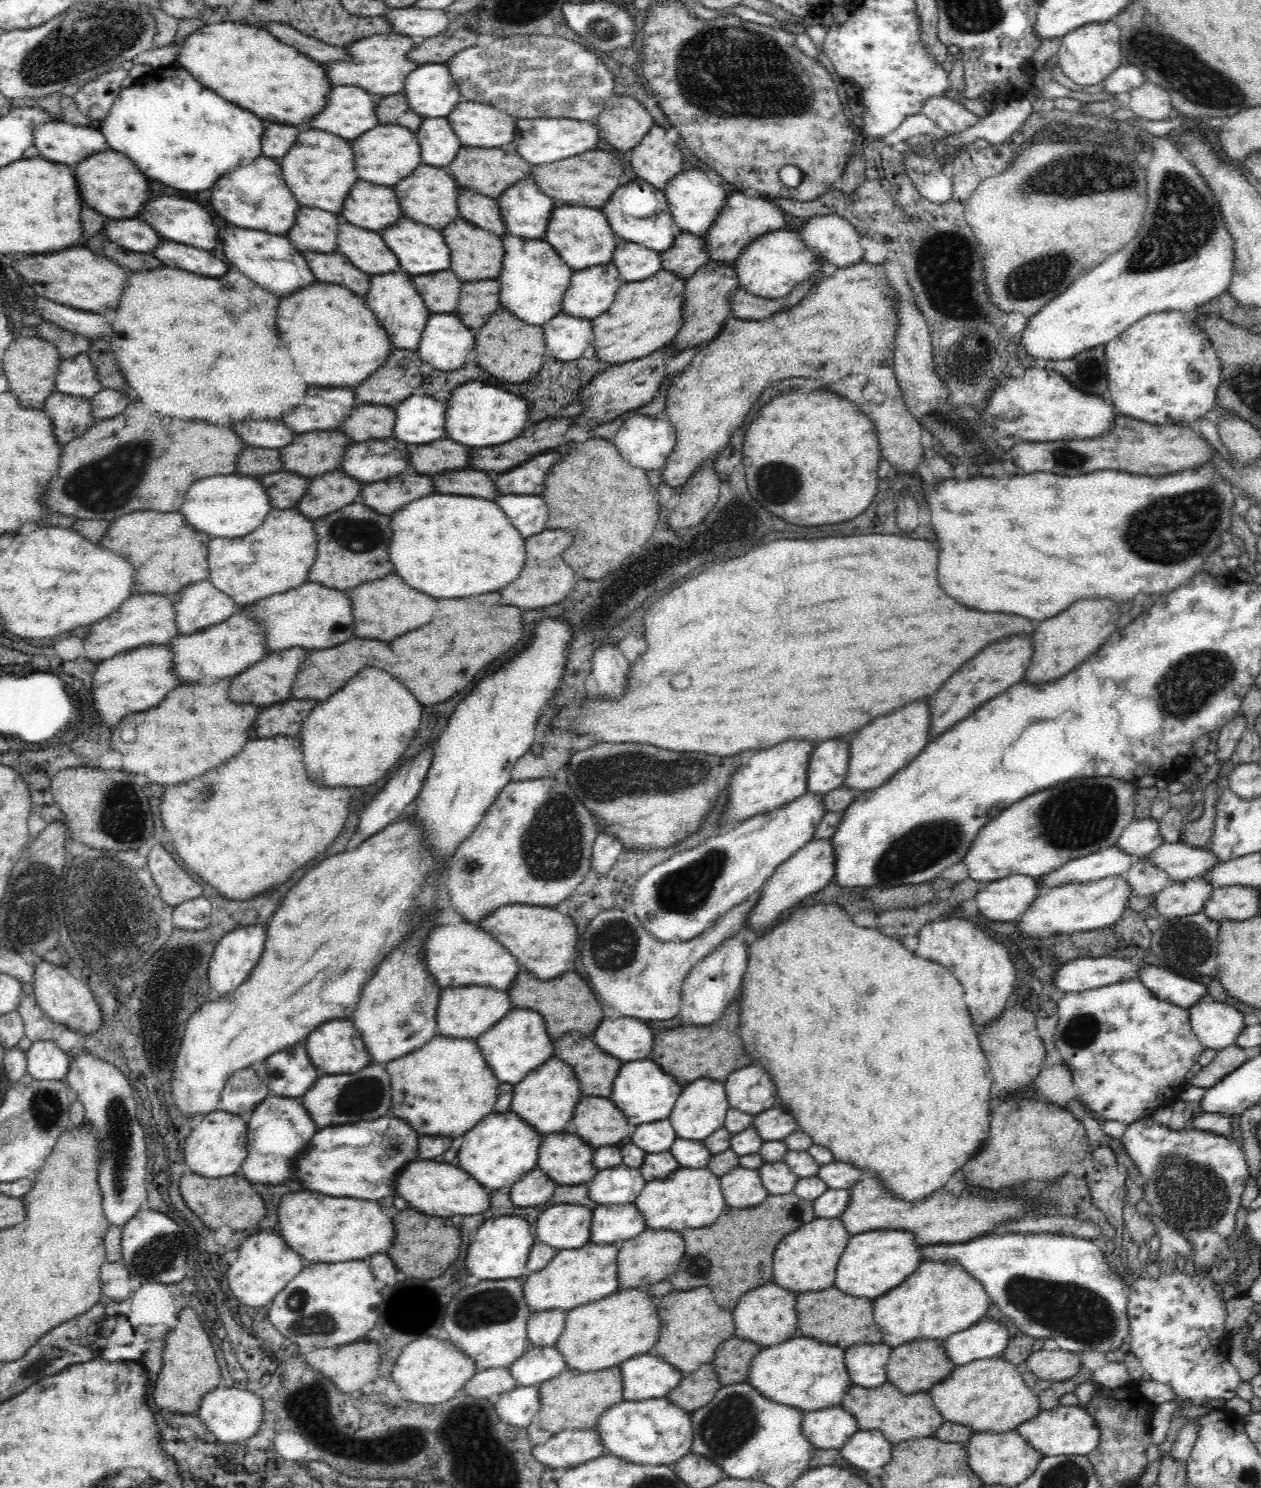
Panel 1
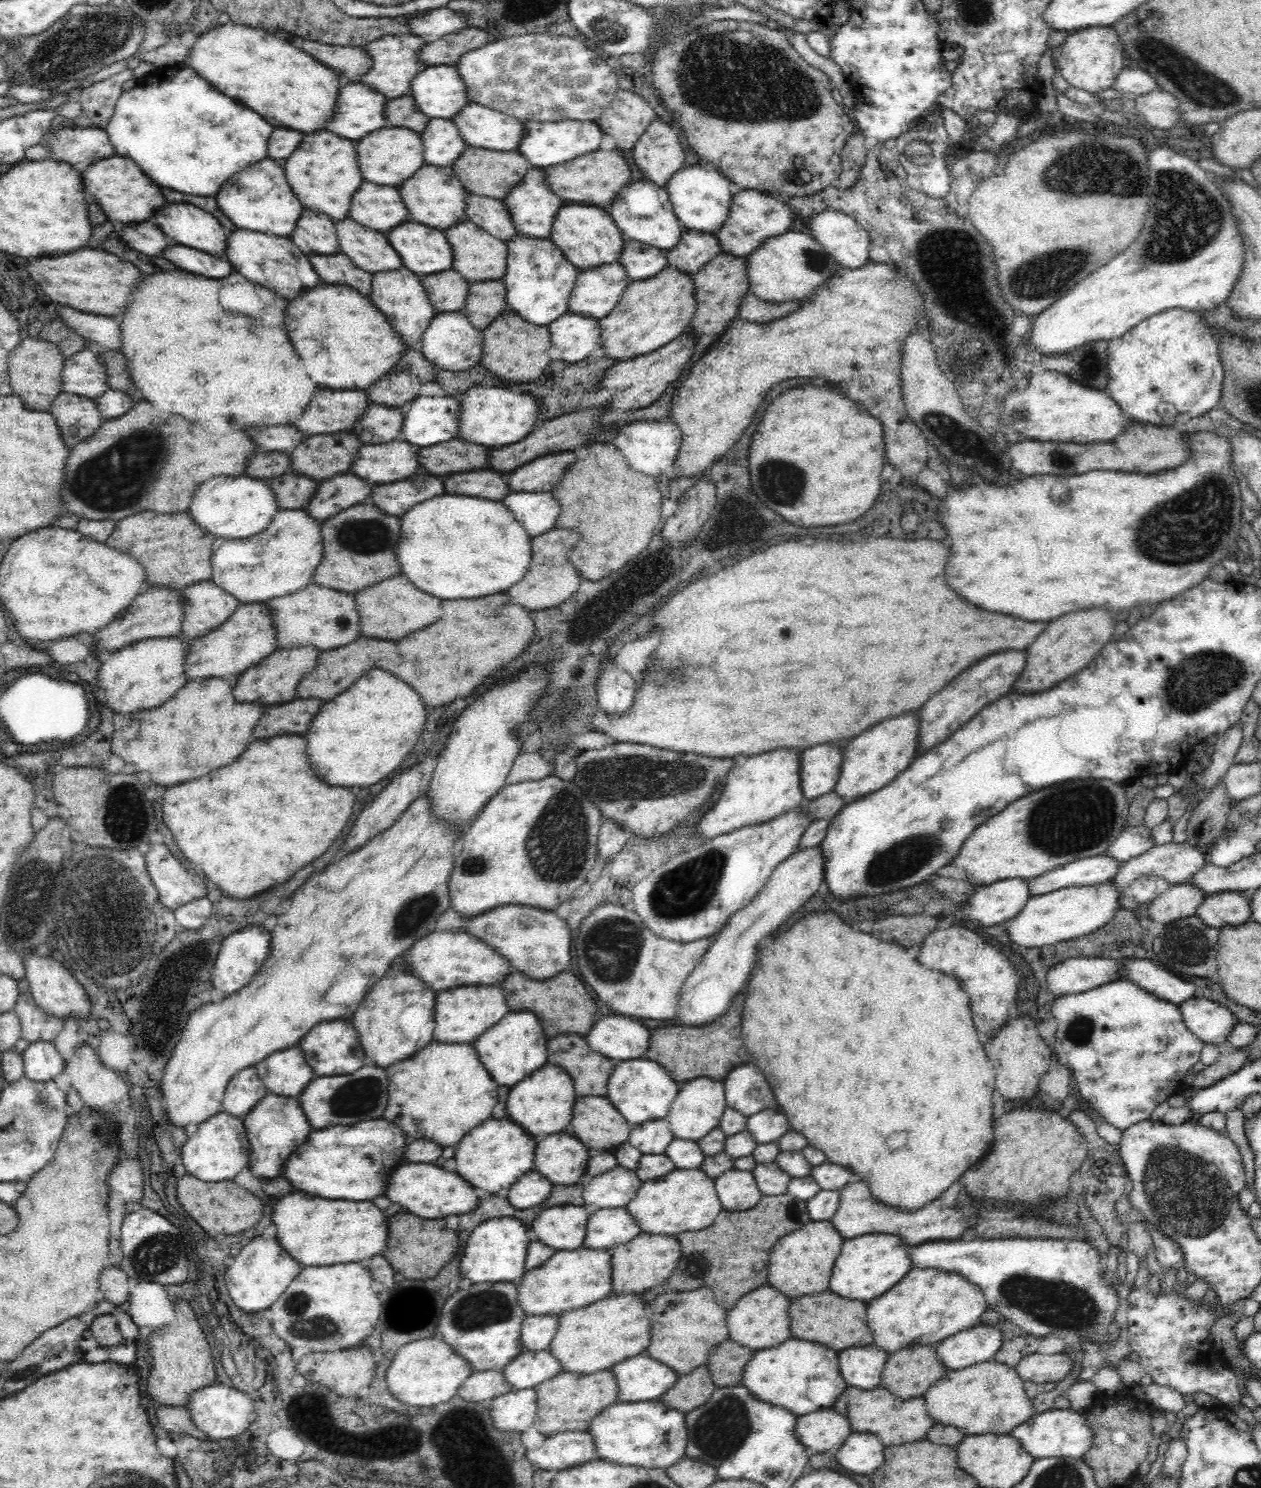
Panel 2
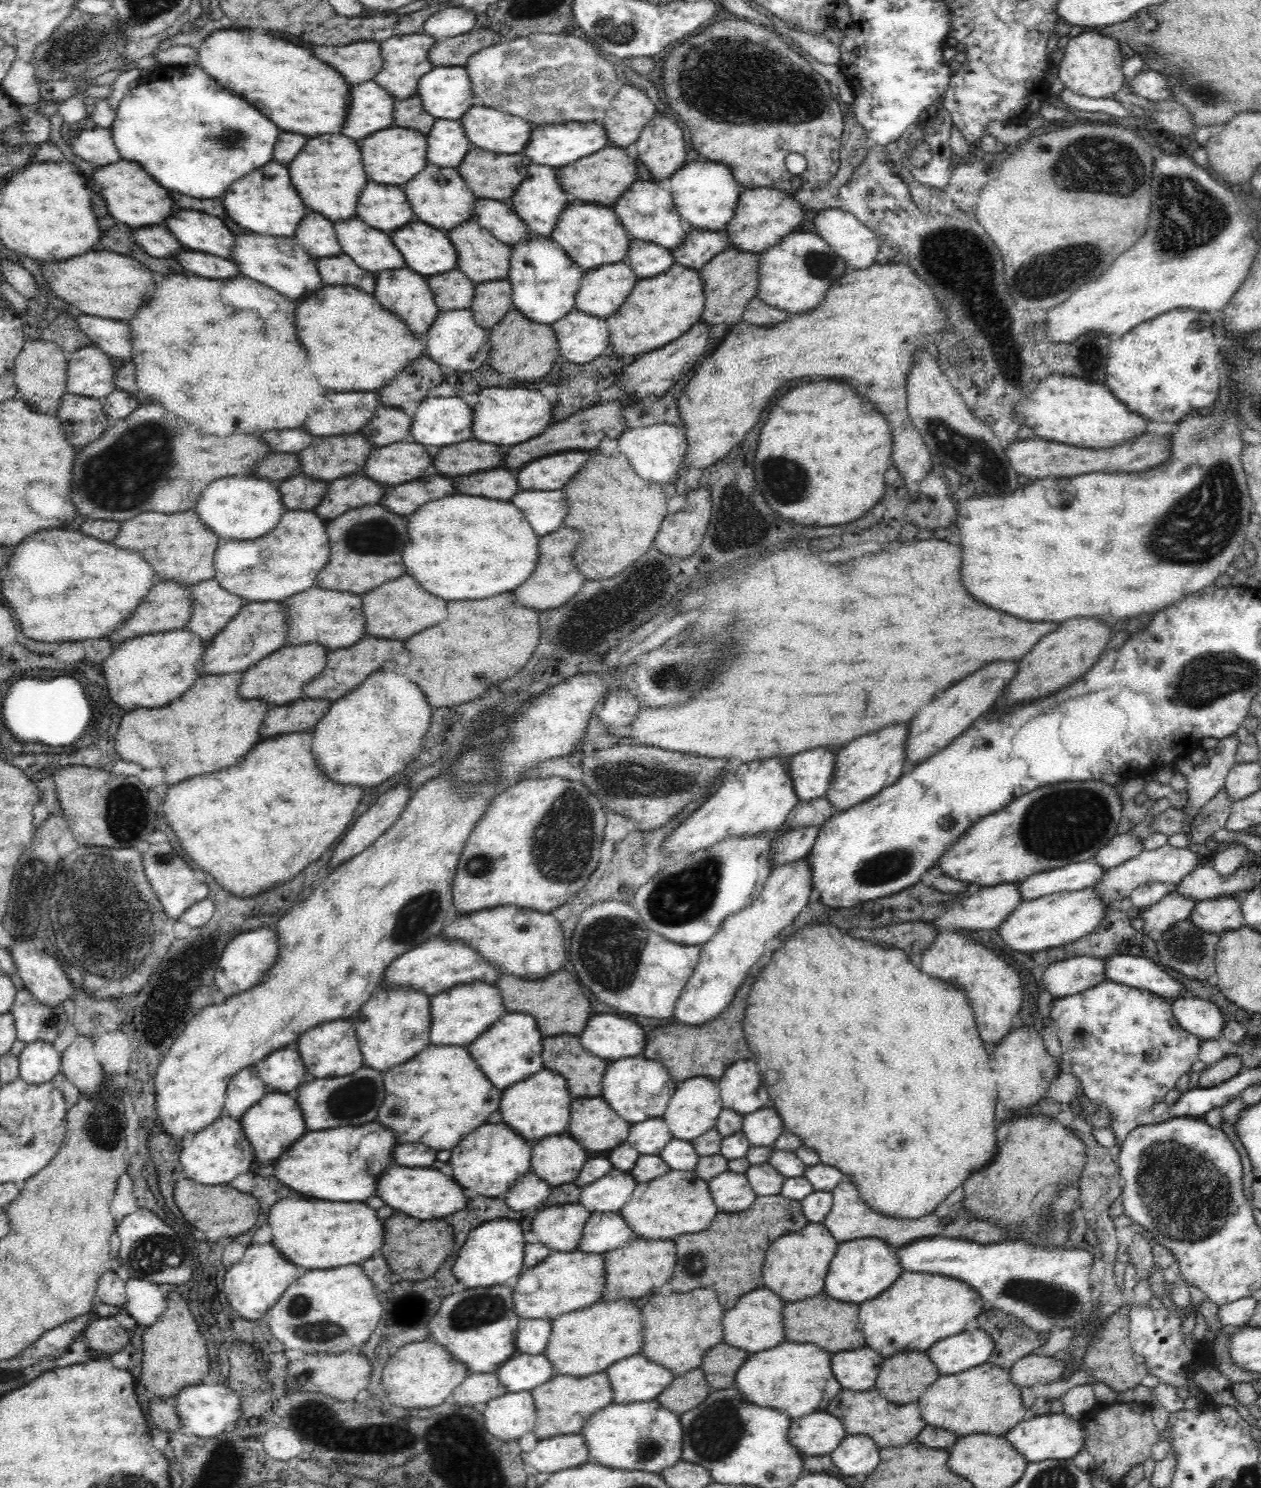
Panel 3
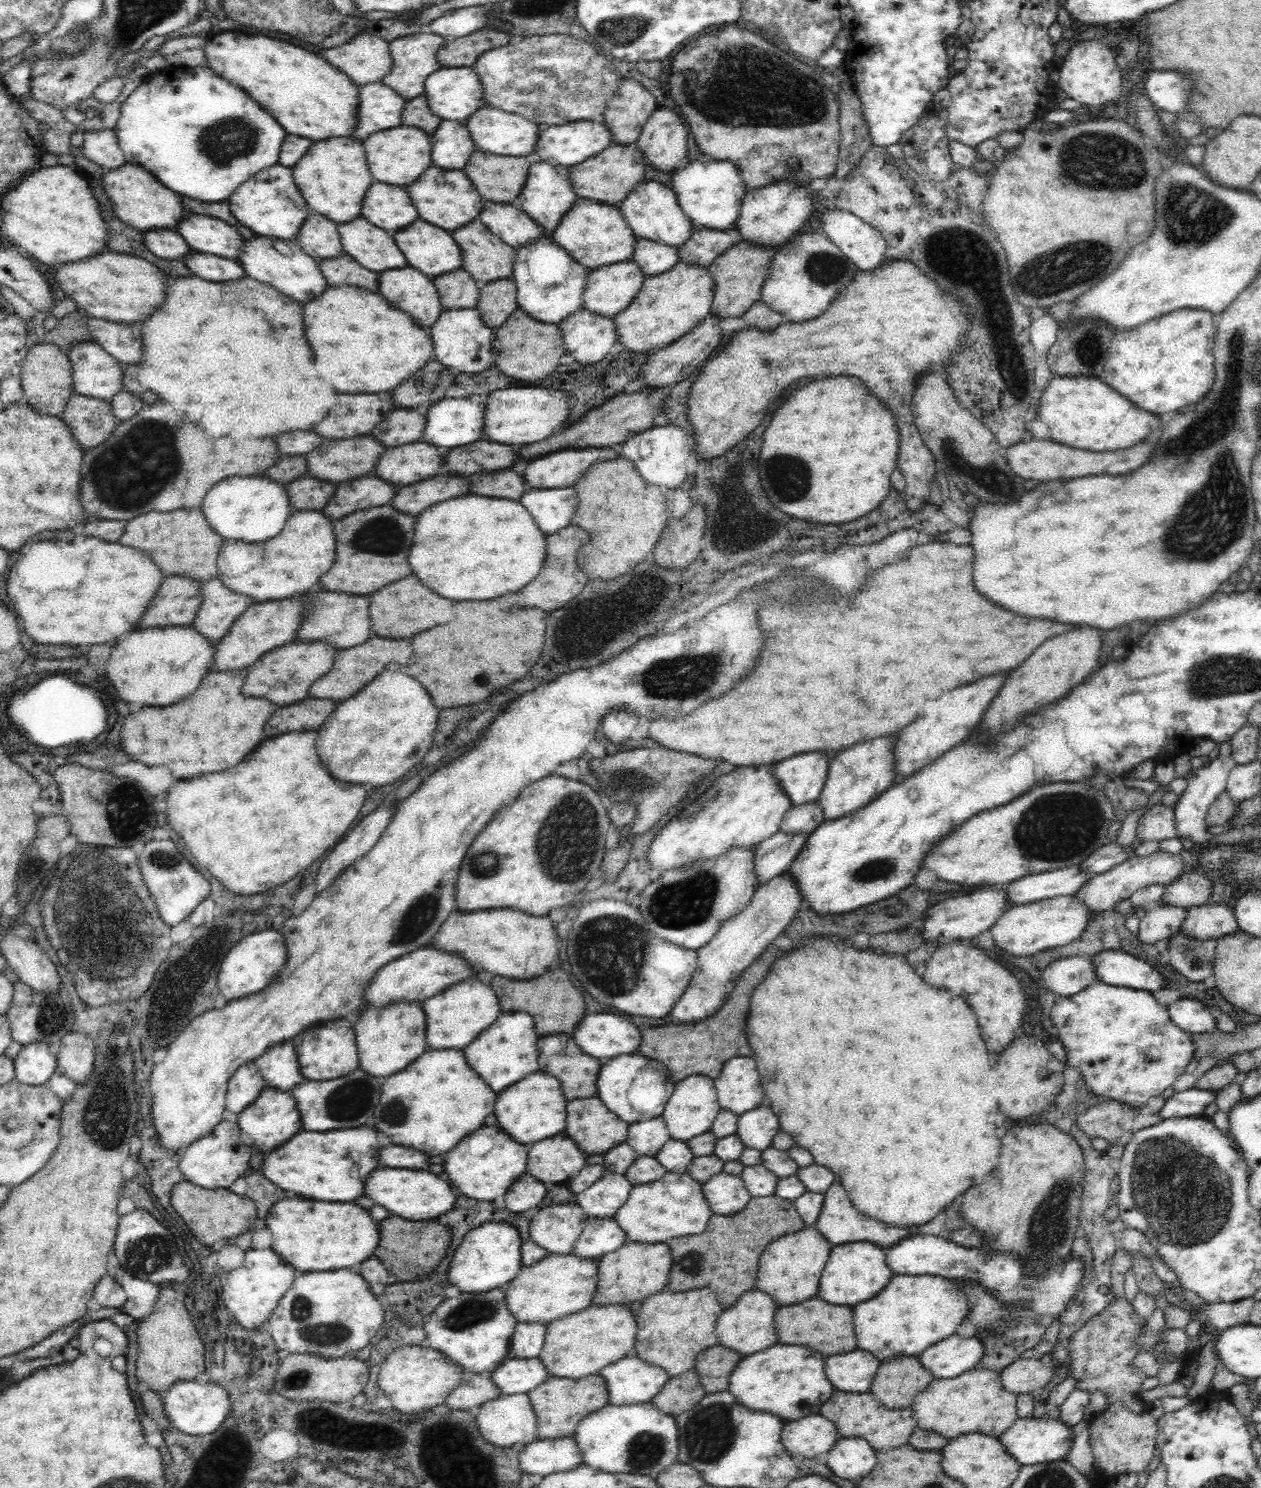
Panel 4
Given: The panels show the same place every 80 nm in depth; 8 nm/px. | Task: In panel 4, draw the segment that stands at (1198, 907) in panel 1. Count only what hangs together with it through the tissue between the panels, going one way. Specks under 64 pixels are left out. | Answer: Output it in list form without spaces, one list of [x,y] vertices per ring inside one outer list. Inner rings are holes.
[[[1154,905],[1141,913],[1135,934],[1142,943],[1153,945],[1158,940],[1168,939],[1172,934],[1178,933],[1185,915],[1185,908]]]

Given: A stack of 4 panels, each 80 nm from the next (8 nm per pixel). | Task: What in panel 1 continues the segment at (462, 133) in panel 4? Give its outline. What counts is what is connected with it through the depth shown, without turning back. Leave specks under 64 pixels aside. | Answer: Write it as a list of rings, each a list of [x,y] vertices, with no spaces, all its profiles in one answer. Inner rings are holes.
[[[447,118],[424,119],[416,133],[422,148],[421,162],[430,166],[448,168],[463,146]]]

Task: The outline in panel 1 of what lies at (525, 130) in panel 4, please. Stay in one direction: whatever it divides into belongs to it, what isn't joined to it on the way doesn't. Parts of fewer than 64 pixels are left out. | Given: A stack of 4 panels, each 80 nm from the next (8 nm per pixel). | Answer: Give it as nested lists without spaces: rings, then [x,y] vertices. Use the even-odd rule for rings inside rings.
[[[462,102],[447,116],[462,145],[510,148],[517,121],[503,111],[478,102]]]

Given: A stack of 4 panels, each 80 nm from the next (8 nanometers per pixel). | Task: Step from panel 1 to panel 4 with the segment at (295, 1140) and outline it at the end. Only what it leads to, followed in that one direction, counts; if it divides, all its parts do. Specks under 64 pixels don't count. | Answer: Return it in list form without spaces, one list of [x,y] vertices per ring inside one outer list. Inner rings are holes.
[[[266,1087],[250,1106],[244,1107],[244,1110],[240,1110],[237,1114],[237,1126],[249,1143],[256,1144],[265,1153],[280,1146],[280,1142],[292,1138],[292,1134],[296,1134],[302,1128],[292,1094]]]

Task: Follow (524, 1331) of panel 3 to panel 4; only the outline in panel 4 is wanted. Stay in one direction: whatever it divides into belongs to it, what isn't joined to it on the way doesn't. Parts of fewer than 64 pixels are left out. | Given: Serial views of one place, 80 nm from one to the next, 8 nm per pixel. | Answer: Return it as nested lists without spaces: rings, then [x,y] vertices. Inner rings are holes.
[[[517,1322],[509,1342],[510,1357],[531,1359],[538,1357],[544,1344],[546,1327],[540,1323]]]

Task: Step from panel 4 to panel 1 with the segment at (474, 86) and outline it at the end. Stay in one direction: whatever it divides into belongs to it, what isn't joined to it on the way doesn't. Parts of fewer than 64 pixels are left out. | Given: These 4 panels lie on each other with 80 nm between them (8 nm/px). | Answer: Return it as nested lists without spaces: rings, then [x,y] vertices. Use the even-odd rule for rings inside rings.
[[[439,63],[420,65],[410,73],[403,92],[410,108],[424,119],[447,118],[463,102],[448,66]]]

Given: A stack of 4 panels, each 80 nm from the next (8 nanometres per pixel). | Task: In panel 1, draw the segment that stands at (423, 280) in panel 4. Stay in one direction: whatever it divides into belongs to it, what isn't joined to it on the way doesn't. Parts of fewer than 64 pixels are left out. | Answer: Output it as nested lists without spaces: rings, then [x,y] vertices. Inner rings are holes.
[[[402,270],[394,274],[374,276],[370,282],[370,292],[366,296],[366,304],[380,320],[380,324],[384,326],[386,334],[396,349],[418,350],[423,330],[431,313],[418,294],[412,282],[412,276],[404,274]]]

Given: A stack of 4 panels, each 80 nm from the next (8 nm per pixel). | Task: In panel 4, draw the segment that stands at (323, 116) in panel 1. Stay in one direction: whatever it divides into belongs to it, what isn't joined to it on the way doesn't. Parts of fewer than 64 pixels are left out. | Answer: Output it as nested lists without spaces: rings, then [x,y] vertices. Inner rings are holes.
[[[381,81],[361,86],[359,122],[354,138],[364,140],[372,132],[402,125],[402,113],[407,100]]]

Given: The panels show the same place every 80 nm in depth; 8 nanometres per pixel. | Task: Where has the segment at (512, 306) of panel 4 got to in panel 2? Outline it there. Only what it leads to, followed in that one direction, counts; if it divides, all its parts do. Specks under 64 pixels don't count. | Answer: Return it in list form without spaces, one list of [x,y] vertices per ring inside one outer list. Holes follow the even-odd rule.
[[[501,279],[471,283],[466,306],[460,312],[467,315],[472,326],[483,331],[502,313],[509,310],[506,295],[507,286]]]

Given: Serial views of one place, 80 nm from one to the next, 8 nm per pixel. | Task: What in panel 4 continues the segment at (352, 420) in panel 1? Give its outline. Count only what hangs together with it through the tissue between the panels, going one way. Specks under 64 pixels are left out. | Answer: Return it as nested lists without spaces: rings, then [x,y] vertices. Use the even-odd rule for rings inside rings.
[[[394,409],[371,432],[376,440],[384,446],[396,448],[406,443],[414,444],[423,440],[423,432],[426,426],[425,414],[414,409]]]

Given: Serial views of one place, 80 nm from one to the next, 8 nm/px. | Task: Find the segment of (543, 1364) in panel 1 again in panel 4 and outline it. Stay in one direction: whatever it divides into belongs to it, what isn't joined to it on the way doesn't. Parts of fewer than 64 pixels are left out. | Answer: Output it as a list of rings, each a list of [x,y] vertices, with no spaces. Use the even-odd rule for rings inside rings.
[[[509,1357],[491,1372],[490,1379],[500,1389],[501,1395],[510,1396],[527,1394],[540,1386],[548,1375],[538,1357],[531,1359]]]

